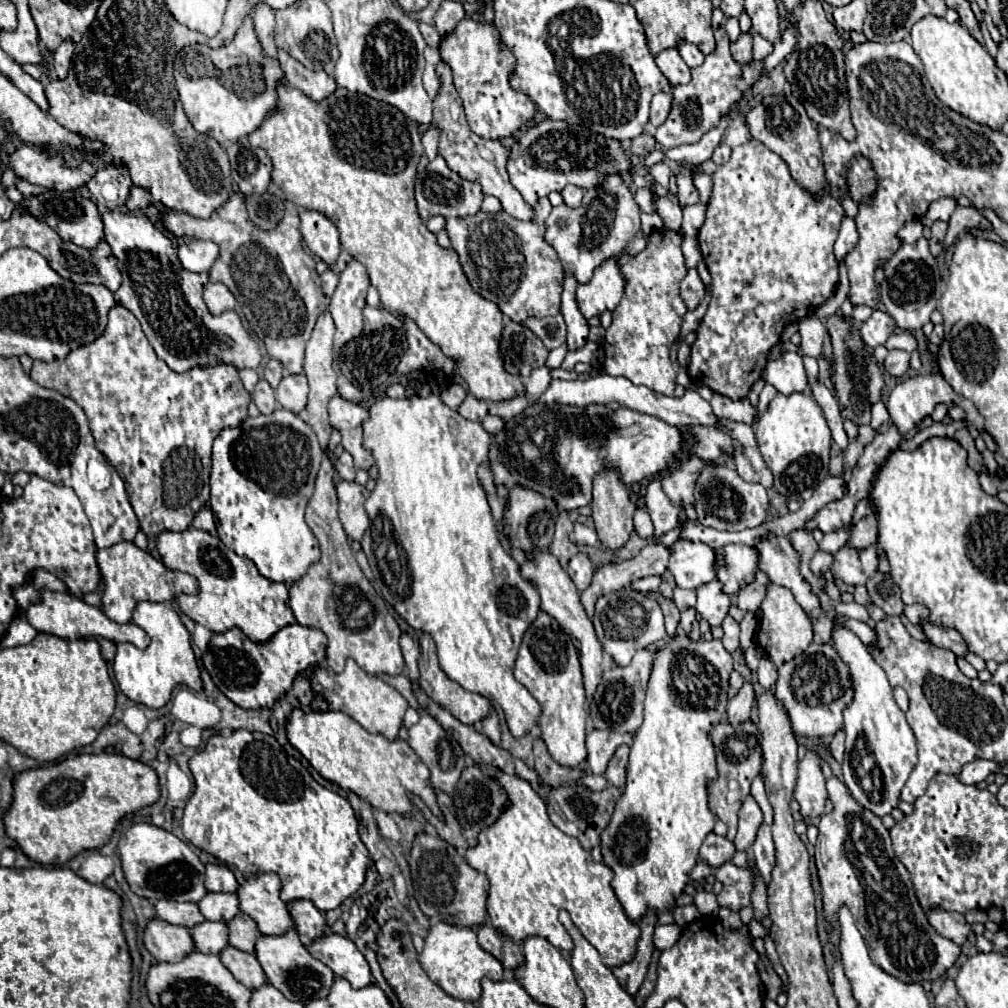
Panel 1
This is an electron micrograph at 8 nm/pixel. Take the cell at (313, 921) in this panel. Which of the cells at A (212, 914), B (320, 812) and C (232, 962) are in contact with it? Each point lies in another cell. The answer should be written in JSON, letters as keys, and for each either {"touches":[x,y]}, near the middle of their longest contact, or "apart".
{"A":"apart","B":{"touches":[308,900]},"C":"apart"}

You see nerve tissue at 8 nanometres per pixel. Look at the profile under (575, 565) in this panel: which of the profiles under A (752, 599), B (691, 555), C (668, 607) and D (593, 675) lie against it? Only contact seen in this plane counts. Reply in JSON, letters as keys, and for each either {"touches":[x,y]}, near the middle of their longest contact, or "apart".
{"A":"apart","B":"apart","C":"apart","D":{"touches":[572,581]}}

